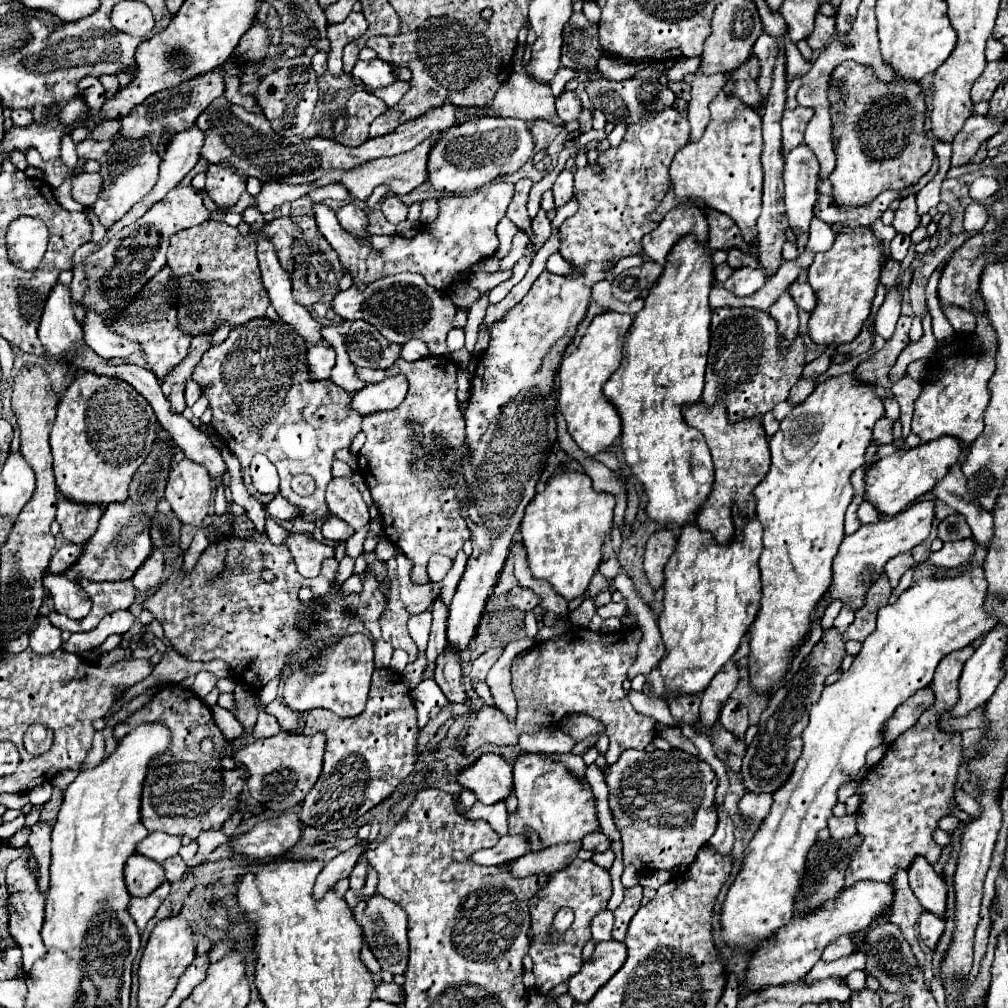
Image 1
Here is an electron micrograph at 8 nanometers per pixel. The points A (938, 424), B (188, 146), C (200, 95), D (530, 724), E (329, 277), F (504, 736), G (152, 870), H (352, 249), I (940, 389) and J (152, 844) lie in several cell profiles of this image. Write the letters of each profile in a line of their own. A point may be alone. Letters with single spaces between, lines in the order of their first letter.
A I
B
C
D F
E
G
H
J

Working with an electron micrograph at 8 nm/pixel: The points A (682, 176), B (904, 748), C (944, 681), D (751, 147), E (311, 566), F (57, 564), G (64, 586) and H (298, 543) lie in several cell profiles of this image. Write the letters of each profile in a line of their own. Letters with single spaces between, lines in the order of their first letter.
A D
B C
E H
F
G

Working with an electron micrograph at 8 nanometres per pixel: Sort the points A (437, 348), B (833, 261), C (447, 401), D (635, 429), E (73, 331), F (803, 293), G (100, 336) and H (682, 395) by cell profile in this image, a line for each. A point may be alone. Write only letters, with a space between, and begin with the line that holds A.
A
B
C
D H
E
F
G

